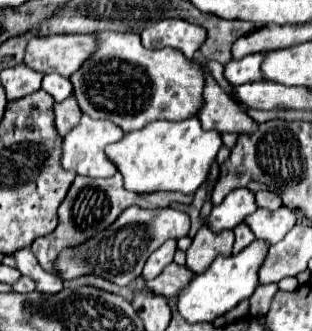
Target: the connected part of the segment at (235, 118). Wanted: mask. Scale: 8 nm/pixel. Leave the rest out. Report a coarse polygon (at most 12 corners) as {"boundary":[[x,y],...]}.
{"boundary":[[205,58],[205,106],[195,114],[205,130],[253,132],[247,112],[215,82]]}

